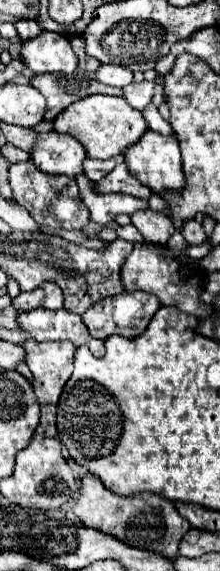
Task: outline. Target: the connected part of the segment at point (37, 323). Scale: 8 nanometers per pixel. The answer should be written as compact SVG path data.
M35 309L35 311L29 311L29 313L19 313L19 323L25 331L31 333L31 337L35 341L63 341L63 339L69 339L77 347L87 345L95 357L105 355L105 343L101 339L91 337L89 331L85 329L85 323L81 321L81 317L77 313L69 313L67 309L55 309L55 311Z

